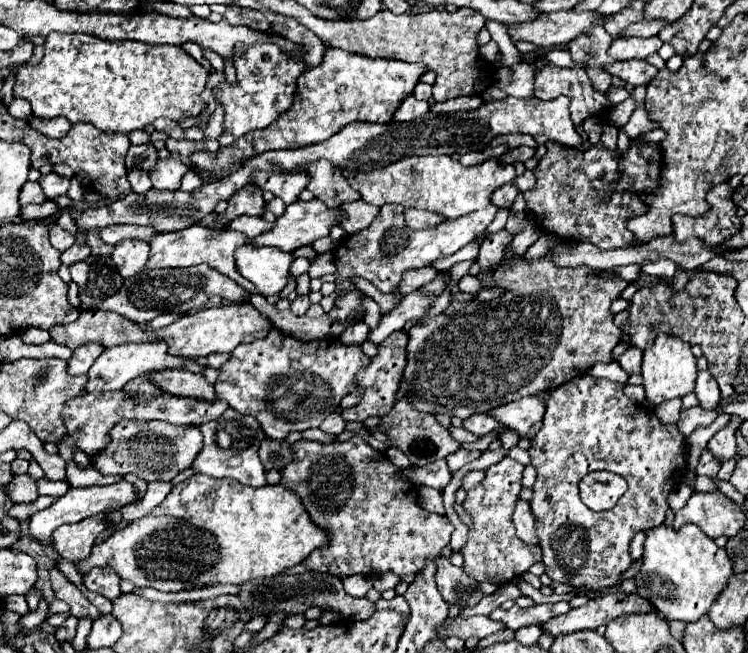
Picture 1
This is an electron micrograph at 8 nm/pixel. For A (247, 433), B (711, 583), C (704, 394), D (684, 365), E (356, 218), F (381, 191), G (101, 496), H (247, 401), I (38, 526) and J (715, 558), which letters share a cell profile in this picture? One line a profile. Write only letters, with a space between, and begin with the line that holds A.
A
B J
C
D
E
F
G I
H

